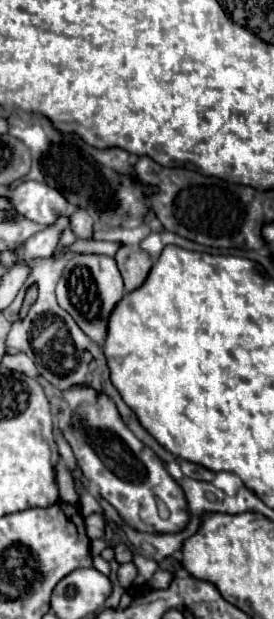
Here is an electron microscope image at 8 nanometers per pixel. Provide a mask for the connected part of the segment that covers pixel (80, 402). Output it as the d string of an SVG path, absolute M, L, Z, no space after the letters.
M88 387L64 391L62 401L66 407L58 413L58 427L70 443L84 477L100 487L100 495L118 509L120 517L138 531L182 531L188 523L188 505L180 485L168 475L162 459L124 425L114 401Z

